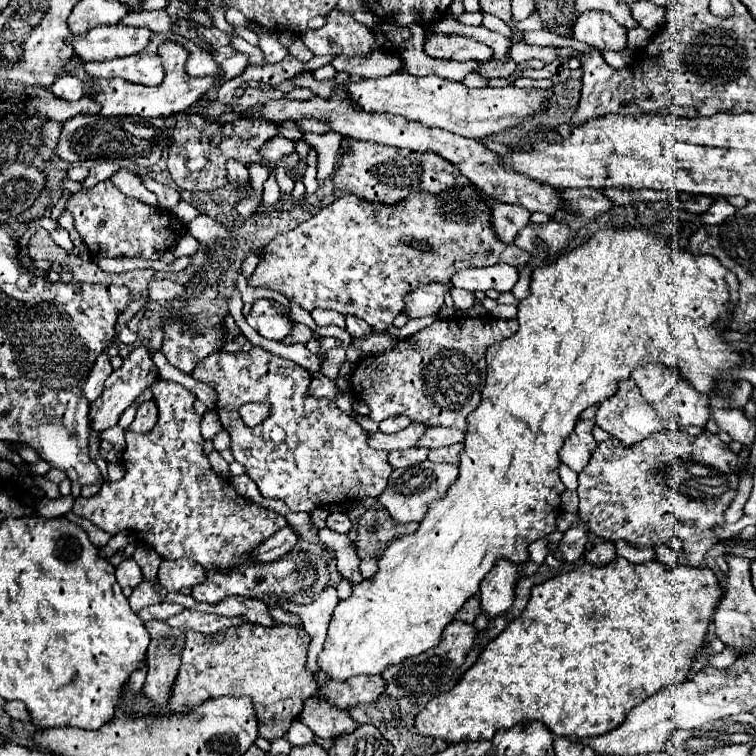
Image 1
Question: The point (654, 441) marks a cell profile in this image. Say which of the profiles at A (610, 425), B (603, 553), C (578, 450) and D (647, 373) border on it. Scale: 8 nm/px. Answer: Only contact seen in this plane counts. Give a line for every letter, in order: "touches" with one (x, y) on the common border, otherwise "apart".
A: touches (634, 442)
B: touches (609, 540)
C: touches (589, 459)
D: apart

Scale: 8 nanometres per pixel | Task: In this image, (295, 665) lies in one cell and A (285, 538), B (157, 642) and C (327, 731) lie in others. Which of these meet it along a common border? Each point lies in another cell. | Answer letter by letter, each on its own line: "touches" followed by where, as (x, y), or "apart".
A: apart
B: touches (177, 674)
C: touches (302, 702)

